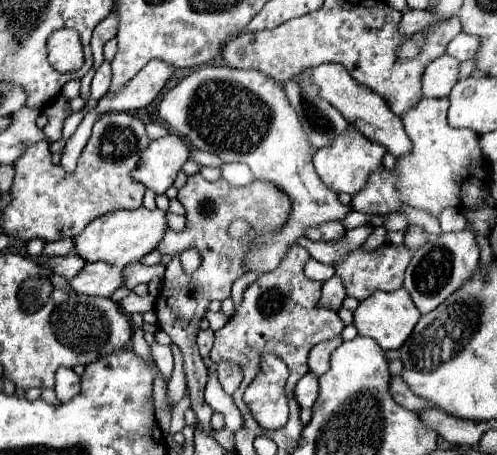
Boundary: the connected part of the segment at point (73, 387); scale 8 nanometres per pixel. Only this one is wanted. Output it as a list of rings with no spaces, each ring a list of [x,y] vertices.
[[[60,368],[56,372],[54,390],[60,402],[70,402],[80,392],[80,376],[72,368]]]

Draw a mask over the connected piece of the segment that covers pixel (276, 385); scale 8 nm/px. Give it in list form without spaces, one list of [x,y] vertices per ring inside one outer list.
[[[262,354],[260,372],[246,388],[244,402],[256,422],[266,430],[278,430],[288,420],[288,400],[284,394],[286,380],[288,366],[274,354]]]

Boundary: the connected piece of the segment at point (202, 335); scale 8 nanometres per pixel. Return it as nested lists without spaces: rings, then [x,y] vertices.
[[[208,328],[208,330],[200,330],[198,332],[198,346],[200,346],[200,354],[206,358],[212,350],[212,342],[214,342],[214,332]]]

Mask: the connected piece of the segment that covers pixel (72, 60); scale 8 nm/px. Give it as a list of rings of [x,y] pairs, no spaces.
[[[58,30],[48,40],[48,60],[60,72],[78,70],[84,64],[82,44],[74,30]]]

